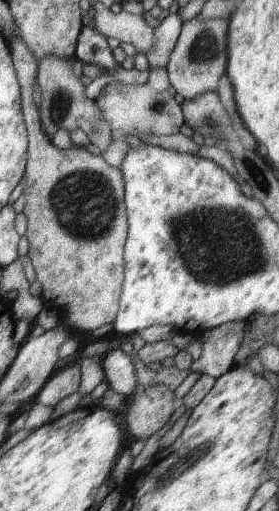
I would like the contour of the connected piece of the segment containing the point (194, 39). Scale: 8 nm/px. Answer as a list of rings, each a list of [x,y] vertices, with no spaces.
[[[199,17],[183,21],[171,59],[167,64],[169,85],[184,99],[195,99],[207,91],[216,91],[218,81],[227,69],[228,18],[209,18],[199,21]]]

